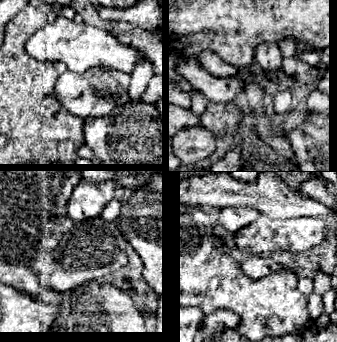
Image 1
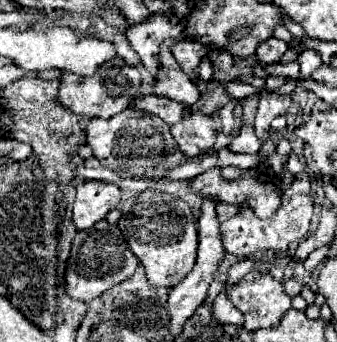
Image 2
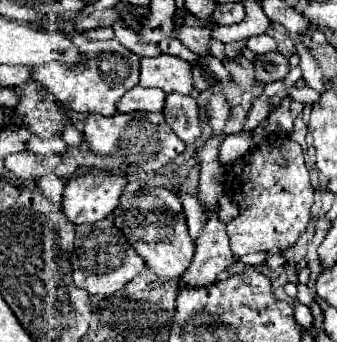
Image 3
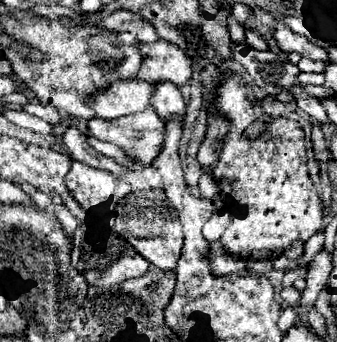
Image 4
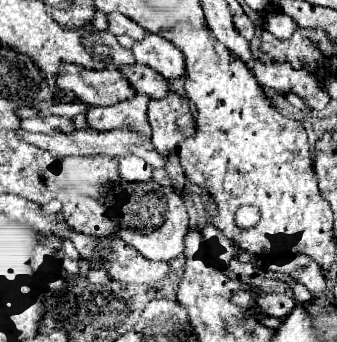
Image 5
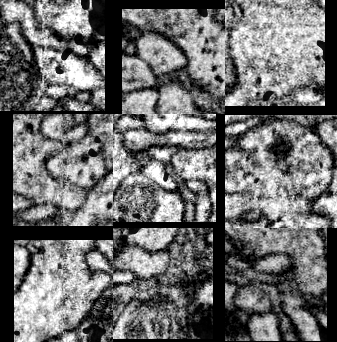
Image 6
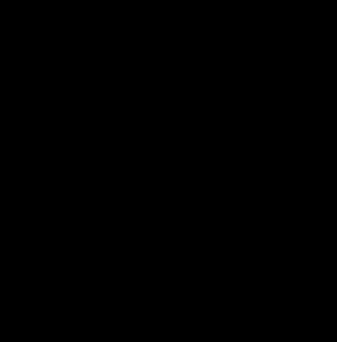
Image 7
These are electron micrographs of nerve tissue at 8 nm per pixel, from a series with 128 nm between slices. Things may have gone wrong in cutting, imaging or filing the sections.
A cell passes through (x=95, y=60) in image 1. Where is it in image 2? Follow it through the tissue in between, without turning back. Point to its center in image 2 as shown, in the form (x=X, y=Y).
(x=57, y=49)

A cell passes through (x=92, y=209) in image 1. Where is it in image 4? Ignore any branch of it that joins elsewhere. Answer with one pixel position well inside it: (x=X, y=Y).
(x=94, y=190)

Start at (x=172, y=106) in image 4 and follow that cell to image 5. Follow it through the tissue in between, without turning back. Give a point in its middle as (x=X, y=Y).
(x=147, y=82)

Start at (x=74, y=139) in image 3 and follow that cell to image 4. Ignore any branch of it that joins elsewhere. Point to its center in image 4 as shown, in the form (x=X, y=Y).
(x=49, y=114)

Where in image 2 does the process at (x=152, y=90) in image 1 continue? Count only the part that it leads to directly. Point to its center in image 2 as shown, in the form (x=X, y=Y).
(x=179, y=86)

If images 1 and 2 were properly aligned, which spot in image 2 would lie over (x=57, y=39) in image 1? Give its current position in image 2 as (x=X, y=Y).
(x=63, y=51)

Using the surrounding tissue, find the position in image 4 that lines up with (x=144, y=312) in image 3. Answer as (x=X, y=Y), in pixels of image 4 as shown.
(x=142, y=308)

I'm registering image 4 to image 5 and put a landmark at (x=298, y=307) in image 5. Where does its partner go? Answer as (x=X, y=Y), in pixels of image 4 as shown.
(x=298, y=305)

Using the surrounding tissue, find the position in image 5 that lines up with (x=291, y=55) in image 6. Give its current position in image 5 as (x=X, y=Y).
(x=304, y=64)

